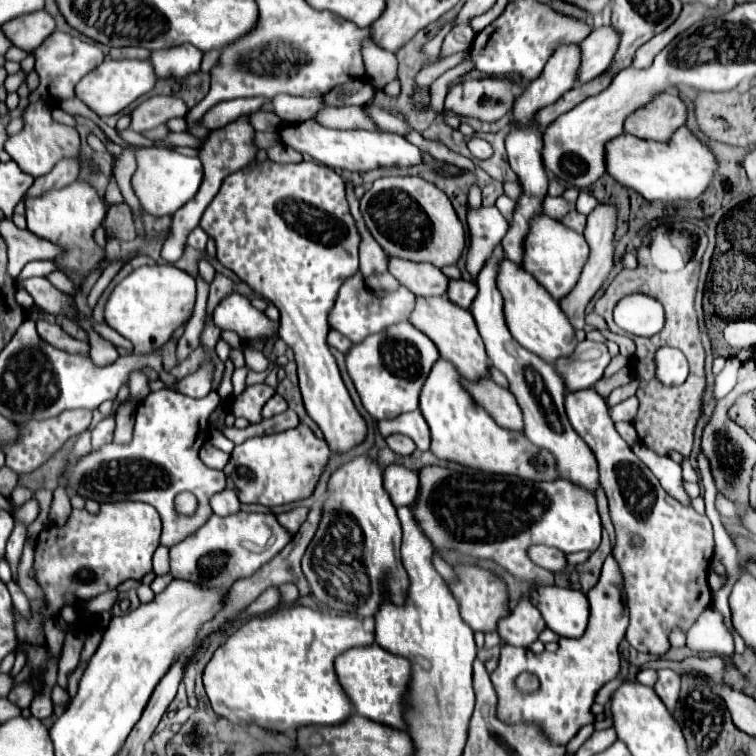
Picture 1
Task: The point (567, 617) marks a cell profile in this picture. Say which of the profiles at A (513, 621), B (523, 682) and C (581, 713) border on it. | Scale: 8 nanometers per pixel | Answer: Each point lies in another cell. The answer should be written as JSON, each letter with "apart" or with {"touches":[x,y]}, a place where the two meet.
{"A":{"touches":[536,608]},"B":"apart","C":{"touches":[587,621]}}

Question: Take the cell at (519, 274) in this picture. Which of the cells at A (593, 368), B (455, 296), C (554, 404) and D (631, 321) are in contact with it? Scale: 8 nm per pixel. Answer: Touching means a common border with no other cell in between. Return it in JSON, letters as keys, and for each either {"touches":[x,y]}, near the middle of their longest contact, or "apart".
{"A":{"touches":[566,355]},"B":"apart","C":{"touches":[508,326]},"D":"apart"}

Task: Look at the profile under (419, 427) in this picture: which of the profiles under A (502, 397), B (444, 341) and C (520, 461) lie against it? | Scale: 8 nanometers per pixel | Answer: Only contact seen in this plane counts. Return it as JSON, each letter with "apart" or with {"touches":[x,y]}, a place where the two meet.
{"A":"apart","B":"apart","C":{"touches":[428,427]}}

